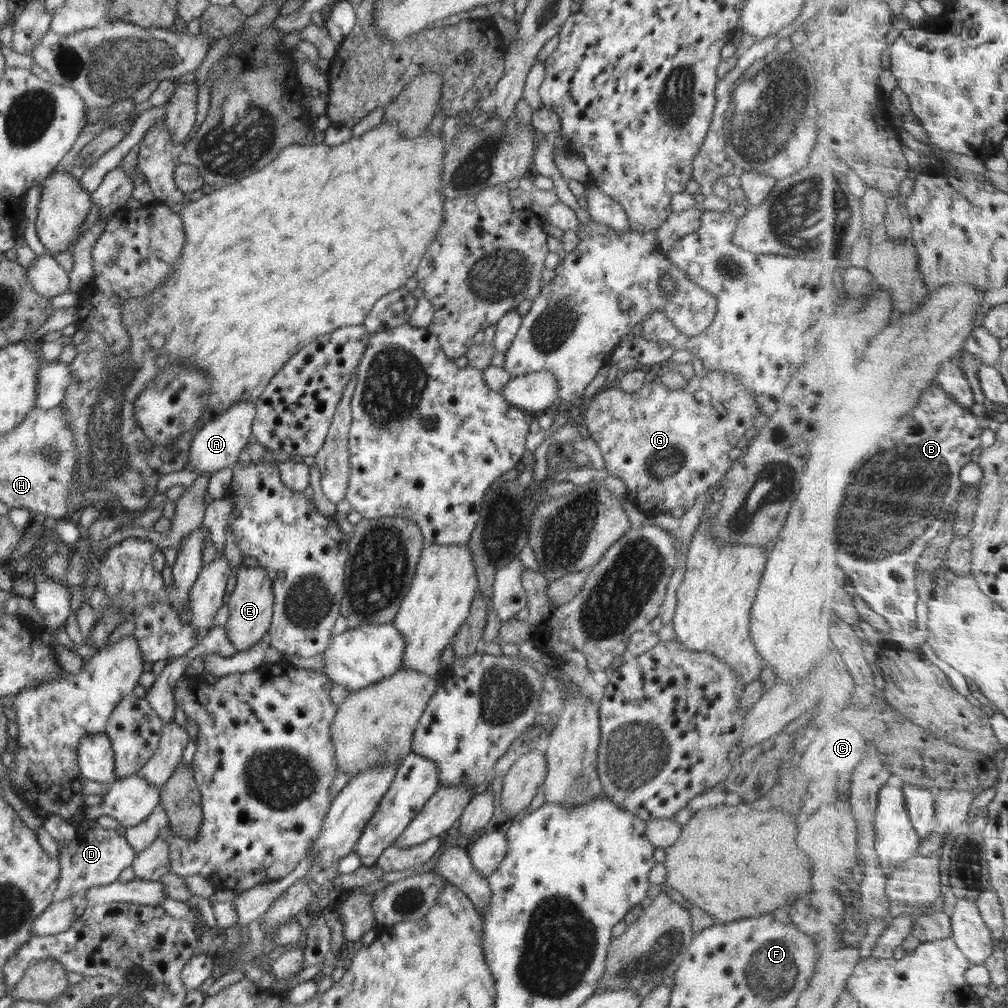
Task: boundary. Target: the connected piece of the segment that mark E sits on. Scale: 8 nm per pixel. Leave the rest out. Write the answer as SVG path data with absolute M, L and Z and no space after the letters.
M242 564L236 569L237 582L228 602L229 619L225 626L227 637L238 651L254 646L266 636L273 615L273 586L267 570L260 565L248 567Z

